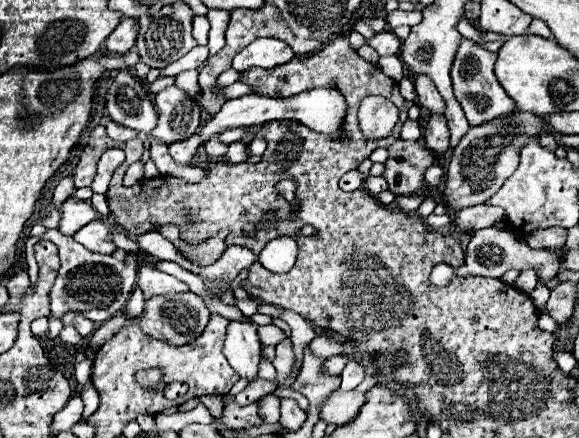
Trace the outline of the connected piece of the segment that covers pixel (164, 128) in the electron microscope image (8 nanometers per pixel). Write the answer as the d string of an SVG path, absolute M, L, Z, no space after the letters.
M166 87L156 95L154 103L158 111L158 125L154 127L152 137L170 145L196 133L202 111L198 99L190 99L178 87Z

